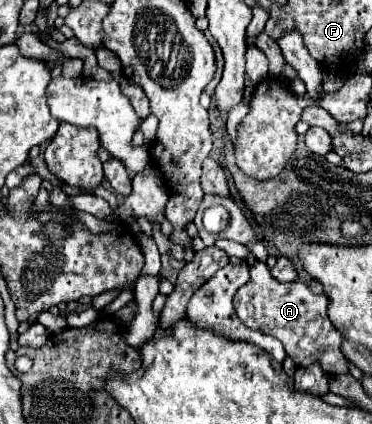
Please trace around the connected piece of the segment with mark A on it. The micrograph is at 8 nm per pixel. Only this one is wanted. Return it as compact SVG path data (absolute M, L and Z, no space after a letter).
M255 262L251 266L249 282L237 290L233 305L238 318L247 327L263 334L273 334L285 346L285 352L295 366L303 368L317 362L329 376L349 372L349 362L341 352L343 336L327 316L329 298L325 294L313 294L303 282L281 284L271 278L271 270L265 262Z

